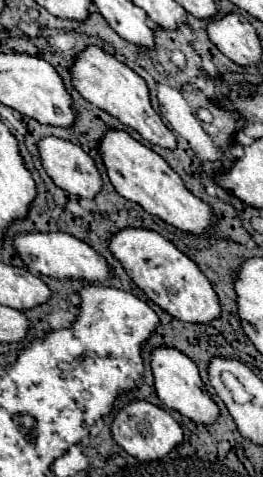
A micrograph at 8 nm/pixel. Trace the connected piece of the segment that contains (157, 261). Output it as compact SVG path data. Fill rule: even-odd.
M122 228L112 234L108 248L136 286L174 318L184 322L210 322L220 316L218 296L208 278L200 272L196 262L192 262L162 234L148 228Z

